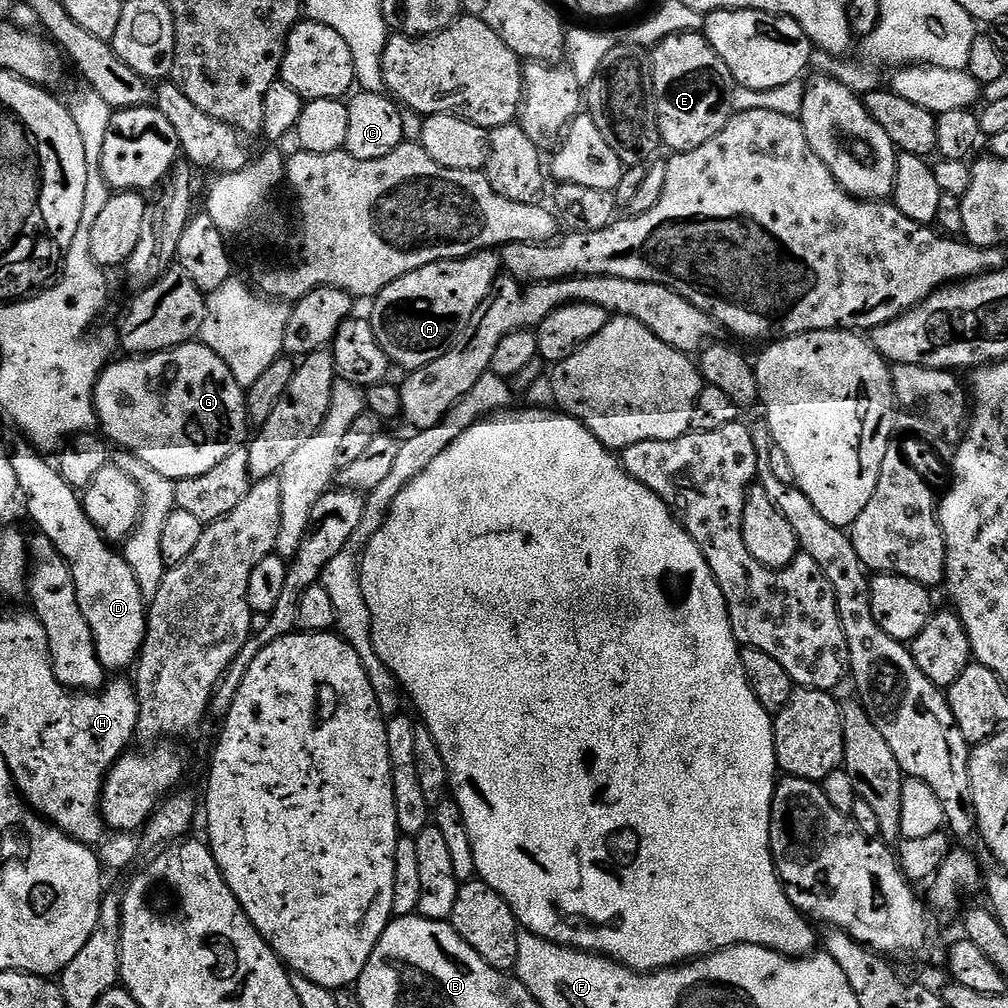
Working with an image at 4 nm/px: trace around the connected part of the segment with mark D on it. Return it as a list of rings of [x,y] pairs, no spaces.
[[[27,443],[11,449],[12,465],[16,471],[19,495],[24,496],[28,516],[36,523],[35,531],[50,538],[72,569],[74,586],[78,594],[78,606],[90,622],[98,658],[109,673],[120,674],[123,668],[137,663],[144,651],[148,637],[148,609],[144,591],[138,586],[134,570],[124,561],[123,555],[116,552],[111,543],[101,536],[90,522],[84,509],[81,493],[64,481],[55,463],[43,460],[41,453]]]

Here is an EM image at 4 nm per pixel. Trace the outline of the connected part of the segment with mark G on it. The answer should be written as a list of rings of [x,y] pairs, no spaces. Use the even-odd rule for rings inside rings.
[[[193,342],[177,348],[169,348],[167,352],[153,352],[139,358],[124,359],[128,360],[120,360],[117,364],[115,362],[109,363],[96,383],[96,419],[99,427],[101,429],[104,427],[102,429],[103,435],[115,447],[117,444],[118,447],[125,448],[128,454],[142,461],[146,466],[150,466],[150,470],[177,481],[186,478],[198,478],[209,470],[214,470],[214,466],[218,466],[218,462],[230,458],[230,454],[237,451],[245,443],[246,437],[249,435],[248,428],[250,429],[246,392],[236,381],[234,374],[230,374],[230,366],[226,366],[226,362],[222,362],[222,358],[218,358],[218,354],[214,354],[214,350],[210,350],[206,345],[199,342]]]

